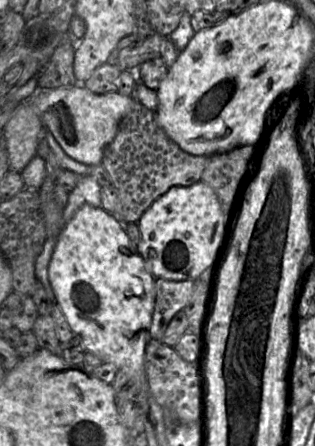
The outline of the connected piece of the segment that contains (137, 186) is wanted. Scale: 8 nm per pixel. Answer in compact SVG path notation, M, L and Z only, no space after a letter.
M132 99L131 107L118 125L114 139L104 150L102 162L92 166L89 174L101 187L114 186L118 191L118 212L113 215L121 223L137 222L144 211L173 186L191 186L199 181L207 165L208 156L193 155L172 141L157 121L154 110L150 110Z

